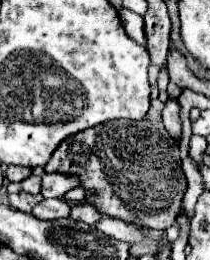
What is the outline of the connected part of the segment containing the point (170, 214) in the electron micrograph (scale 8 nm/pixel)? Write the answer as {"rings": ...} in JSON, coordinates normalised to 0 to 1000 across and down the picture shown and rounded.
{"rings":[[[729,358],[719,419],[671,465],[500,465],[319,527],[271,581],[252,581],[214,658],[376,673],[395,719],[452,727],[424,773],[443,773],[490,827],[786,888],[852,827],[890,696],[862,650],[852,558],[786,504],[767,427],[776,396]]]}

